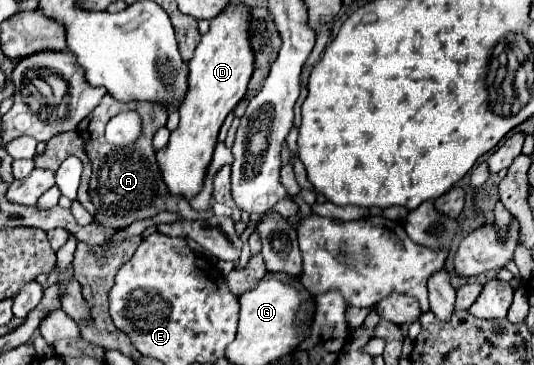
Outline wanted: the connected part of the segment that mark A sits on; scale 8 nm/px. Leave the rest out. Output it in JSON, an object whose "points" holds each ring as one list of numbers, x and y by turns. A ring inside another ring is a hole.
{"points":[[105,95,103,101,81,123,79,131,87,143,85,145,87,157,93,167,93,175,91,175,91,183,89,183,89,197,97,209,95,223,101,223,103,227,119,231,119,229,129,227,135,221,151,219,161,211,173,211,181,219,189,219,189,221,203,219,207,215,207,213,193,211,191,205,185,203,185,199,173,199,173,195,169,195,169,191,161,179,161,171,155,161,155,149,151,145,151,137,153,137,153,131,157,131,165,123,167,123,167,107,165,105,151,103,151,101,127,101,125,103,111,95],[125,109,139,109,141,119,143,119,143,135,137,143,131,145,131,149,113,149,113,145,109,145,105,141,105,125,113,115,117,115,119,111,125,111]]}

